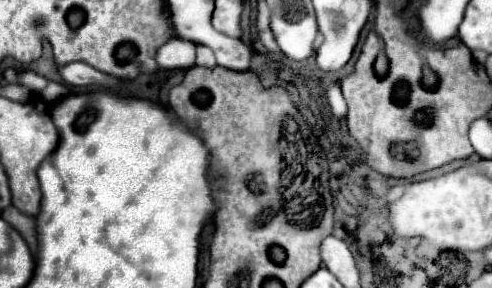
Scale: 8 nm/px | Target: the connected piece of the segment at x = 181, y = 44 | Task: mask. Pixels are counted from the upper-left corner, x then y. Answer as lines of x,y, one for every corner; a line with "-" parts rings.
175,37
157,51
157,63
163,69
183,69
195,65
195,45

